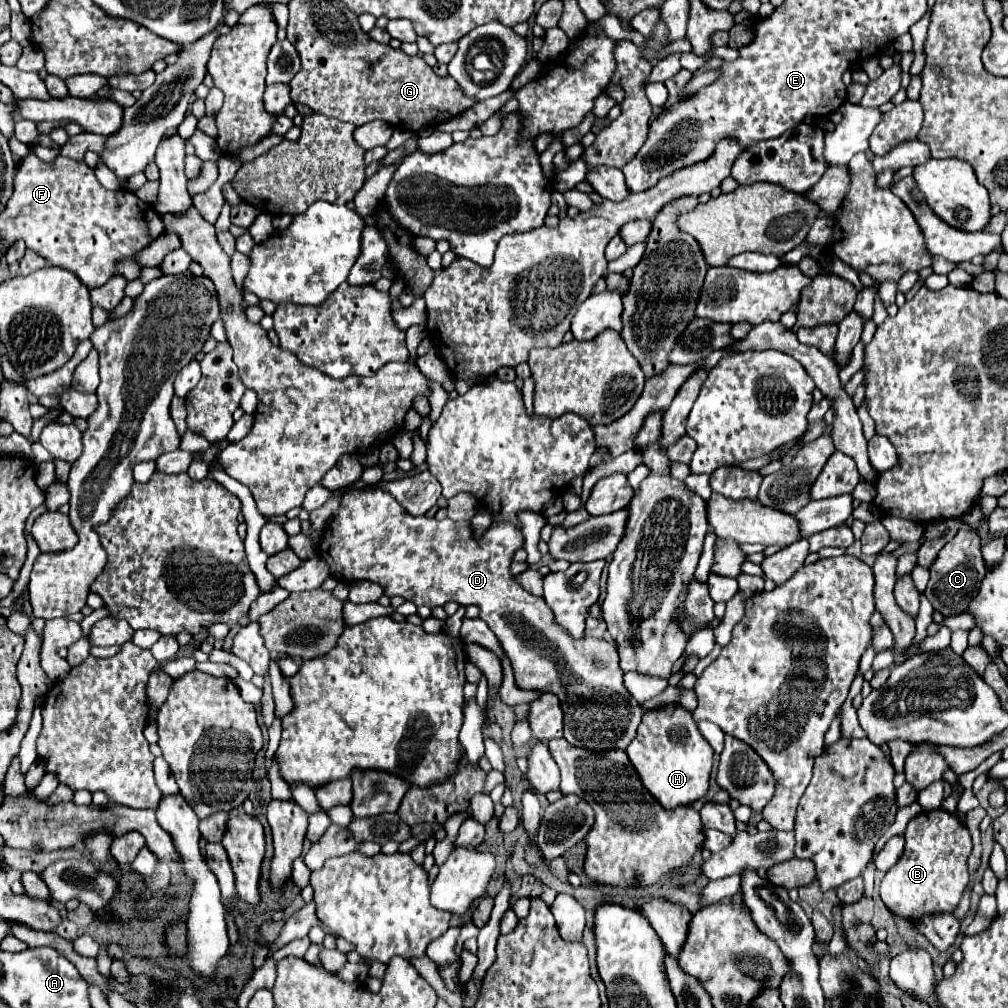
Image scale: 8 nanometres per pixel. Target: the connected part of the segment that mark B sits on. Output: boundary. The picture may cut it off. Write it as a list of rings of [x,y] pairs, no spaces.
[[[936,809],[910,819],[904,837],[904,855],[886,873],[880,885],[880,897],[884,905],[892,915],[898,915],[910,923],[920,923],[926,915],[952,913],[968,885],[966,859],[972,851],[970,831],[962,827],[952,813]]]

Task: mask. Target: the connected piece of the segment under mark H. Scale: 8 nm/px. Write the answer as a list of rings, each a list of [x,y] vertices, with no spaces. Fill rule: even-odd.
[[[678,703],[646,711],[638,725],[638,733],[628,745],[626,753],[636,773],[640,775],[642,785],[660,805],[668,809],[678,805],[692,805],[708,791],[708,777],[712,771],[712,747],[700,735],[692,713]]]

